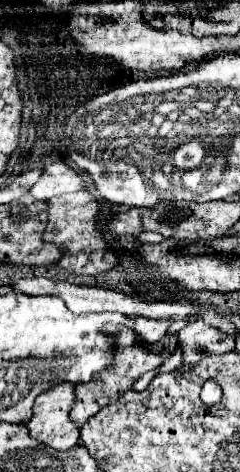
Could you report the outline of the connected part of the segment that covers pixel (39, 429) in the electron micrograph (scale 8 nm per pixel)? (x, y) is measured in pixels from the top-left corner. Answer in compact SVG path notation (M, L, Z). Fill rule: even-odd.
M61 382L61 384L53 386L51 390L43 392L35 402L33 418L27 424L31 436L35 440L39 440L41 444L51 446L55 450L65 452L65 450L73 448L79 442L79 426L69 420L69 412L73 408L73 404L75 404L75 384L71 384L71 382Z

